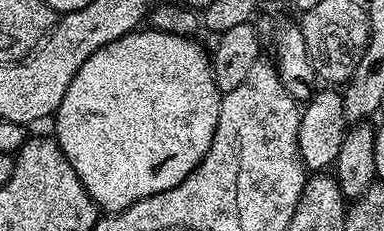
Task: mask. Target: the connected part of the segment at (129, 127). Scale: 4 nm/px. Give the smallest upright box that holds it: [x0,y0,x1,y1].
[54,29,222,212]

